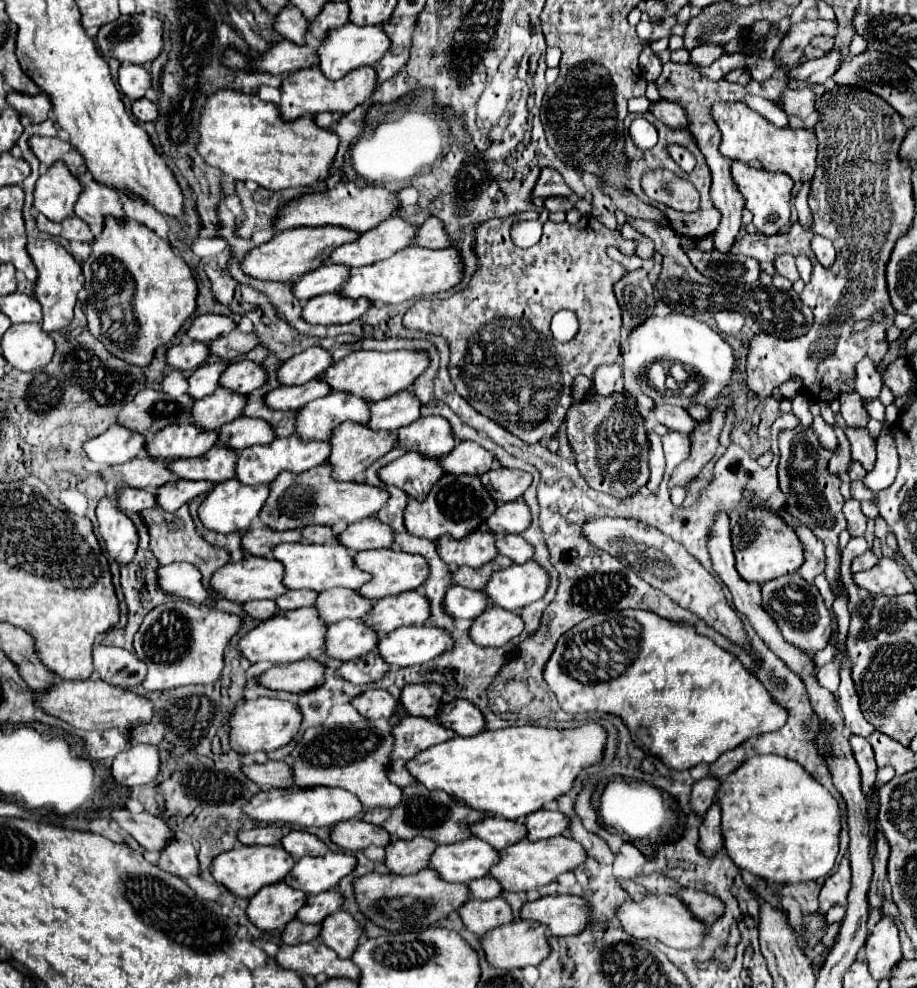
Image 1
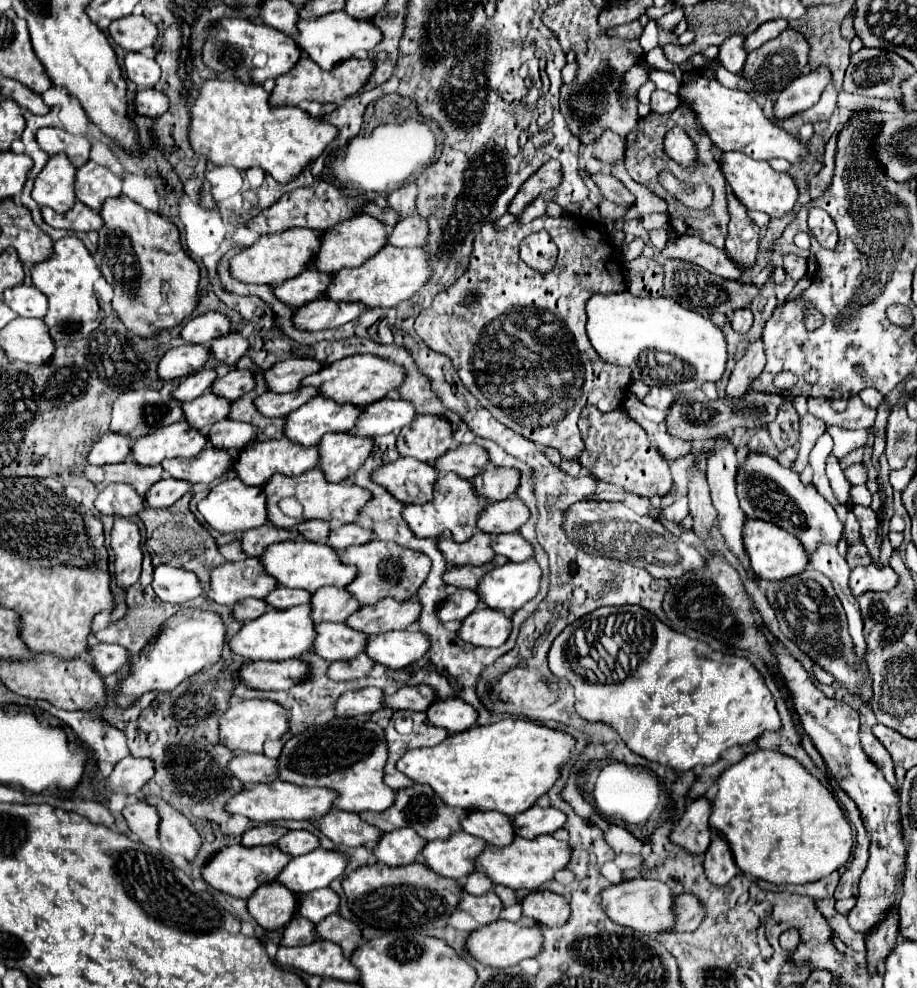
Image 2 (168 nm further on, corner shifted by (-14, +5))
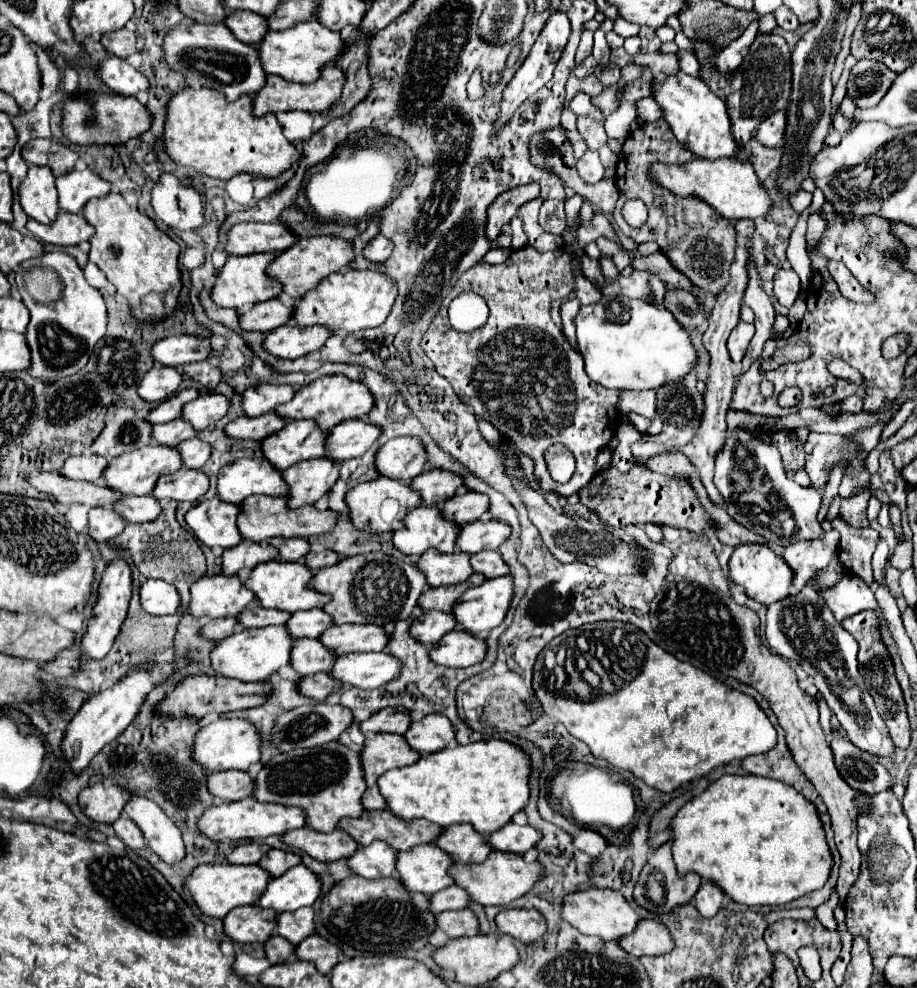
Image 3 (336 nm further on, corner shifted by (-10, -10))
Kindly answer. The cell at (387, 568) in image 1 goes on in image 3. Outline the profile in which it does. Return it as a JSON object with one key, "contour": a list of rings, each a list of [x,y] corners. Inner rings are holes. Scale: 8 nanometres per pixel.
{"contour":[[[382,552],[358,554],[336,562],[334,566],[320,568],[312,576],[312,584],[308,588],[316,592],[324,592],[332,596],[332,600],[324,606],[336,626],[340,624],[392,624],[404,620],[412,614],[418,596],[426,586],[424,574],[418,572],[416,566],[386,556]]]}

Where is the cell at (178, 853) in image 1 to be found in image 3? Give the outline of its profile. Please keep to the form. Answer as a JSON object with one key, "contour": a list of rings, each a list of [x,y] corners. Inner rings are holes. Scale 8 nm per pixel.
{"contour":[[[130,794],[128,804],[124,806],[126,816],[142,830],[146,844],[168,864],[176,864],[184,858],[184,842],[176,824],[164,816],[162,808],[136,794]]]}

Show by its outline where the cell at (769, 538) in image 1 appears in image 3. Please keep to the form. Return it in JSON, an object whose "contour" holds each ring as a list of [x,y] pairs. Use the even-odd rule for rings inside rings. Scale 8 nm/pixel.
{"contour":[[[742,544],[742,546],[738,546],[734,550],[730,562],[728,562],[728,574],[730,574],[732,582],[736,582],[744,588],[748,598],[752,598],[764,606],[770,606],[778,600],[784,600],[788,596],[788,588],[792,584],[790,566],[784,564],[784,560],[764,544]]]}

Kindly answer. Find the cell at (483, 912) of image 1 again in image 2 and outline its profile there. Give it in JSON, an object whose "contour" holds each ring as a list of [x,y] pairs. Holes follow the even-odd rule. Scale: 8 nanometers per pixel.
{"contour":[[[494,891],[480,895],[480,897],[470,895],[470,893],[462,893],[458,909],[468,911],[476,919],[478,925],[488,925],[488,923],[494,923],[496,919],[500,919],[502,901]]]}

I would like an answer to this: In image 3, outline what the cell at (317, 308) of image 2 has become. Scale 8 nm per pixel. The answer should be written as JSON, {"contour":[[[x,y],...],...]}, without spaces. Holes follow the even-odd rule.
{"contour":[[[284,324],[264,336],[262,348],[276,358],[294,360],[310,352],[316,352],[328,340],[328,336],[330,330],[324,326],[296,328],[292,324]]]}

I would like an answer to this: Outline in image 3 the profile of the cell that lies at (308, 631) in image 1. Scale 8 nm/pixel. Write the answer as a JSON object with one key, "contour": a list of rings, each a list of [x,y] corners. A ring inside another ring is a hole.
{"contour":[[[282,626],[240,630],[220,642],[216,642],[216,646],[210,652],[210,662],[212,662],[214,672],[222,674],[226,678],[236,678],[240,682],[264,682],[280,666],[286,666],[290,662],[292,642],[294,640],[290,638],[286,628],[282,628]]]}

